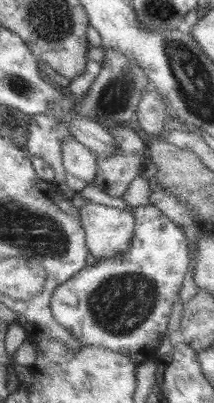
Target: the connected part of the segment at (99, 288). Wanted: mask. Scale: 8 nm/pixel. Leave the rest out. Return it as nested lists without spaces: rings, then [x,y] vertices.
[[[141,205],[133,208],[133,213],[136,218],[136,234],[131,249],[111,259],[96,258],[94,264],[56,290],[52,310],[56,320],[71,330],[83,345],[103,346],[129,356],[136,365],[143,365],[159,358],[157,345],[165,336],[173,306],[177,303],[181,285],[189,271],[189,245],[185,231],[159,207]]]

